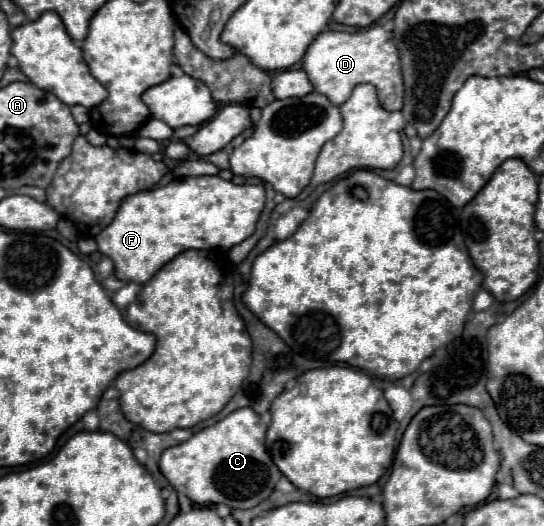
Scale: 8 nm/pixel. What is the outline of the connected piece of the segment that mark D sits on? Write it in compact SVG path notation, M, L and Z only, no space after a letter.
M372 25L366 31L358 33L340 33L340 31L324 31L320 33L308 47L302 59L302 71L308 75L316 93L326 95L330 103L336 107L342 105L354 85L370 83L376 87L378 99L386 111L398 111L404 99L404 83L400 71L398 51L392 43L392 33L382 25Z

